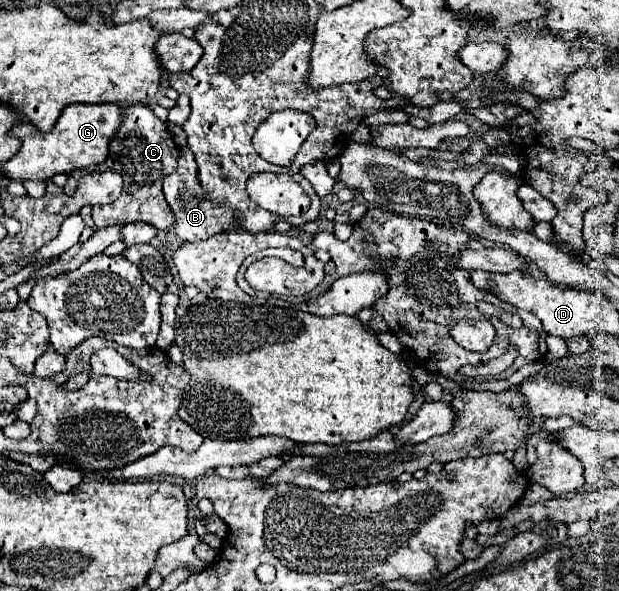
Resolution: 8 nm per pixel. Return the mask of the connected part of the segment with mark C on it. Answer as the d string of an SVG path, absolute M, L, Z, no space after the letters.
M131 104L123 114L123 122L119 130L113 134L109 144L109 158L105 166L109 170L117 170L123 180L123 192L117 202L105 206L93 206L91 218L97 228L107 228L123 222L145 222L155 226L157 230L169 230L175 224L171 208L165 202L161 182L167 174L171 174L179 160L179 148L167 130L167 124L161 122L149 106Z

